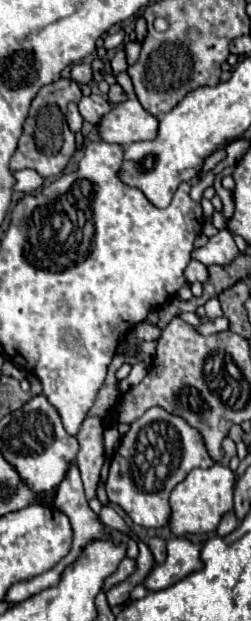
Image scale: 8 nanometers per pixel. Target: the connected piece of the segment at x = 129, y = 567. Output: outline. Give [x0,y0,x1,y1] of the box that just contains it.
[104,556,136,590]

